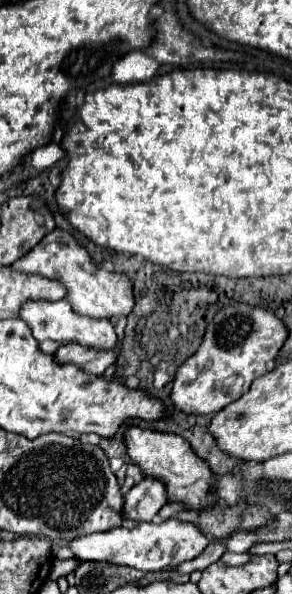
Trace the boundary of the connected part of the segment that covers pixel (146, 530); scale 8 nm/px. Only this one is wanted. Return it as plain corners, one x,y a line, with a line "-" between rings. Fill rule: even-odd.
166,519
162,523
140,523
136,527
116,527
110,531
76,537
68,543
56,541
52,543
52,555
56,555
58,549
64,545
82,561
108,561
116,565
128,565
140,571
158,571
166,565
178,565
182,561
190,561
198,557
206,549
208,537
204,537
200,529
188,521

